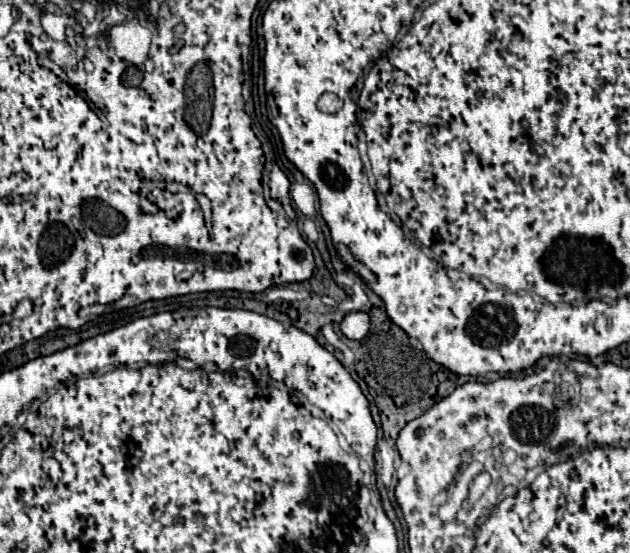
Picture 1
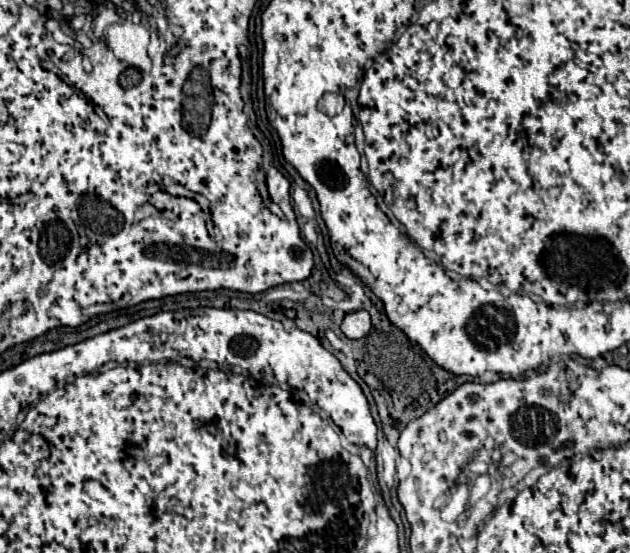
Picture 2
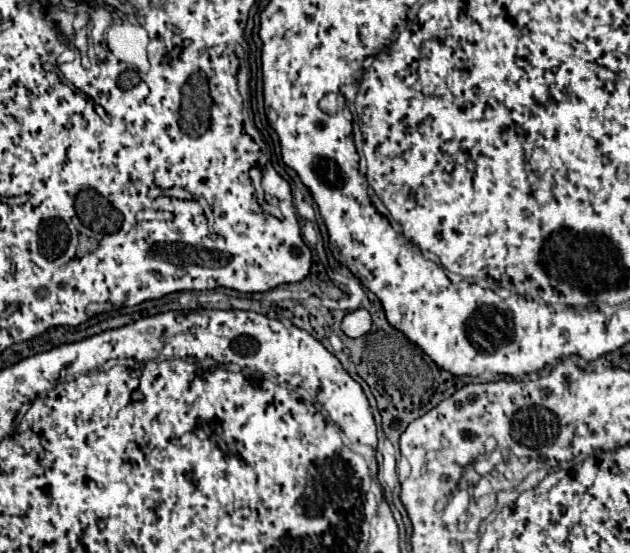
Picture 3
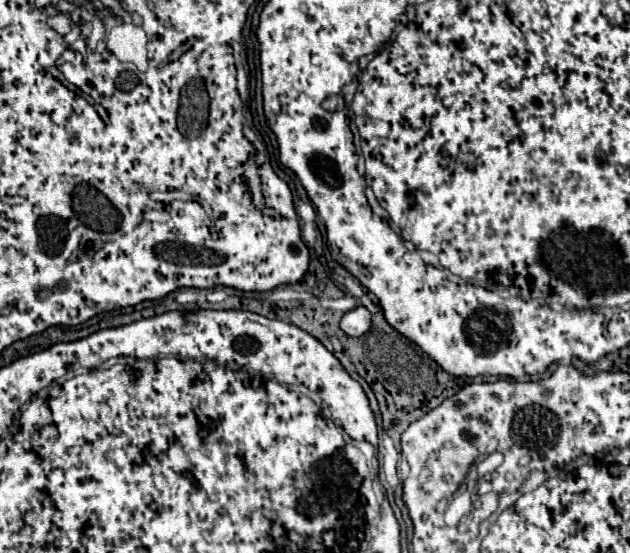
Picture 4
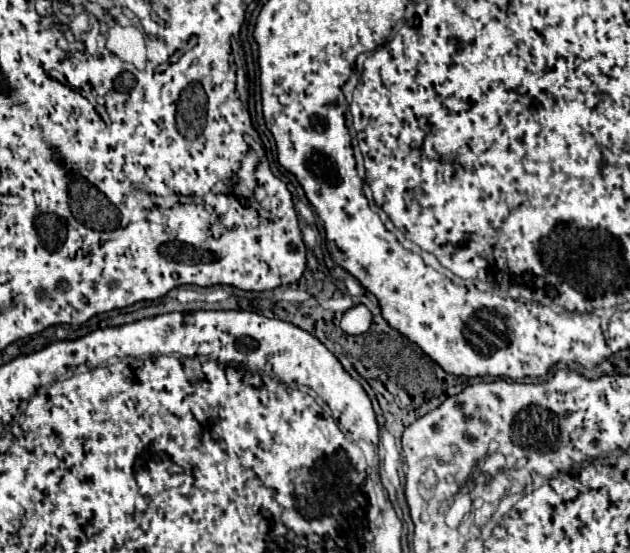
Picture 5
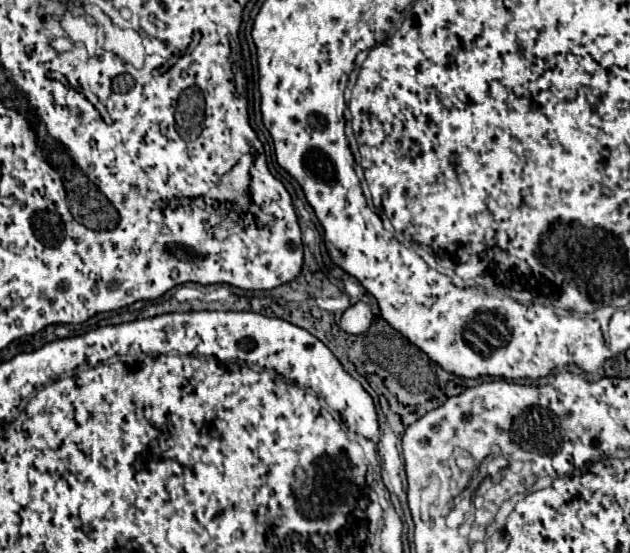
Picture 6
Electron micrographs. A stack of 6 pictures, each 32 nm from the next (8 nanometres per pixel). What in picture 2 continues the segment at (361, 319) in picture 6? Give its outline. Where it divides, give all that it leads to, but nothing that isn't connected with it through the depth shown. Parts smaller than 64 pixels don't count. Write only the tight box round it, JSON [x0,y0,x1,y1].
[342,310,370,340]

